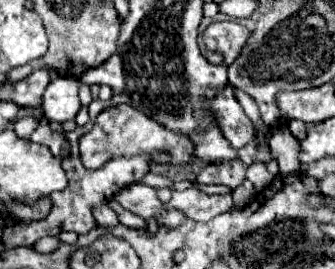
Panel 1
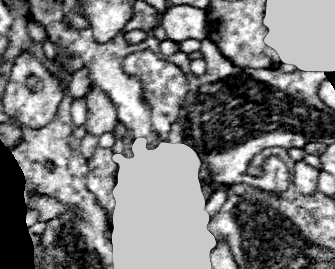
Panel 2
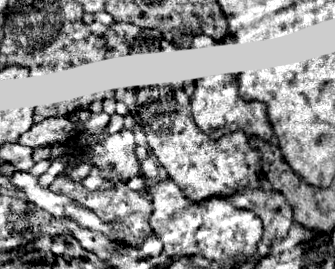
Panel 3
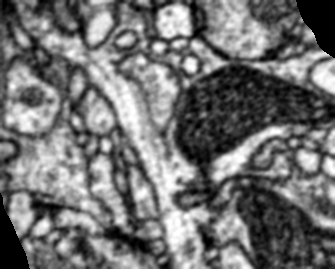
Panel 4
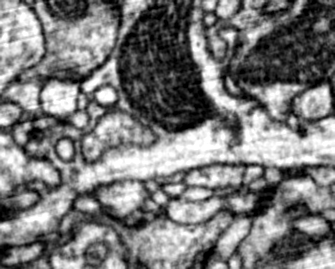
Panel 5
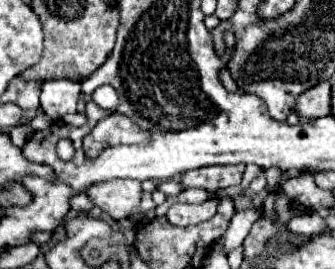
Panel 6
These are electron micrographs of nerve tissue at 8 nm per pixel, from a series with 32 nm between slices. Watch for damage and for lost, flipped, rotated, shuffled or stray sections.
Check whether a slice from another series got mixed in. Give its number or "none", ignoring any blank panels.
3

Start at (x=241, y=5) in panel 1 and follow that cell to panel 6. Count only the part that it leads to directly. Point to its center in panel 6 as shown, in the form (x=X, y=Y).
(x=226, y=4)

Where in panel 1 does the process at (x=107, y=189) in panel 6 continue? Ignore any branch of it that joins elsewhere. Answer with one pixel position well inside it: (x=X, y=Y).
(x=138, y=199)

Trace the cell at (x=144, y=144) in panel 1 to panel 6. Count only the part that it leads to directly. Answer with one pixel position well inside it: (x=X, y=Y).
(x=116, y=129)

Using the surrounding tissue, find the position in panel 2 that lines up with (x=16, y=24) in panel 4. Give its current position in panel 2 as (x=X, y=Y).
(x=27, y=11)

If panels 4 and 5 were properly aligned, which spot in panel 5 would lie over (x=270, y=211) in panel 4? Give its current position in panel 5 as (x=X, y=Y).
(x=269, y=56)

